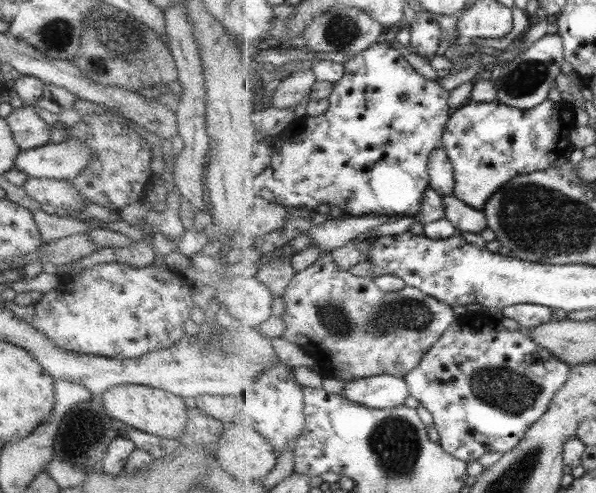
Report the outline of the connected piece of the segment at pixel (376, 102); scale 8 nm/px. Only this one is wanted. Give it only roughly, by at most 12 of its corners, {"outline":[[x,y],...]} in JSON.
{"outline":[[382,40],[322,116],[276,134],[254,193],[421,214],[452,116]]}

